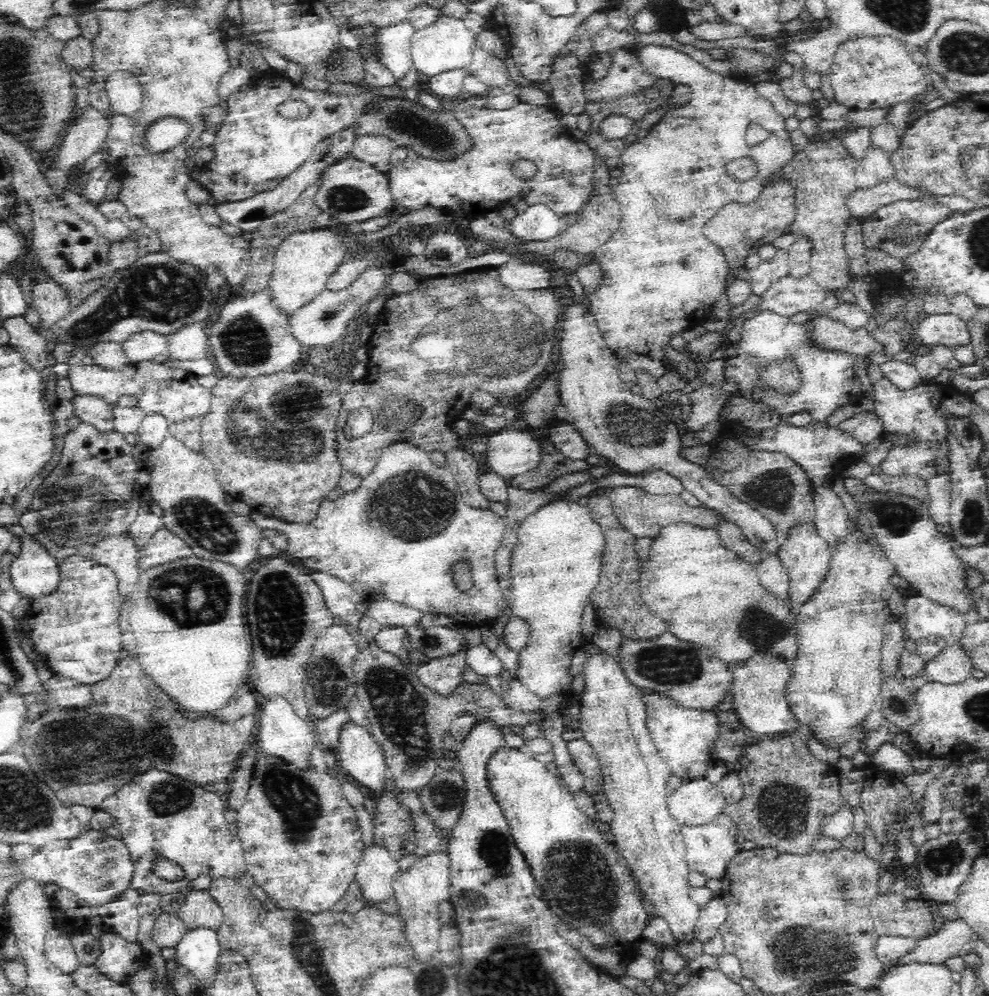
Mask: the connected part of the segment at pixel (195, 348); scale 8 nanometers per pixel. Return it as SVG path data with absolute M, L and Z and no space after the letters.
M188 324L168 338L167 352L175 361L209 358L209 344L202 324Z

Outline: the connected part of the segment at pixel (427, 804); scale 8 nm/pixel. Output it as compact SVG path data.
M458 765L439 768L429 781L418 789L424 812L434 824L449 832L462 814L467 792L466 779Z

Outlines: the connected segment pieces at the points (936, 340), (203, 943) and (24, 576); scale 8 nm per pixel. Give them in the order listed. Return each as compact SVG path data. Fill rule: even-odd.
M950 312L922 315L916 332L918 343L955 347L971 344L966 320Z
M197 926L183 934L176 946L176 960L200 980L211 975L222 950L216 929Z
M18 524L5 526L13 533L22 535L20 556L11 561L6 570L10 573L10 582L22 598L36 599L54 592L59 582L57 560L34 536L26 534Z

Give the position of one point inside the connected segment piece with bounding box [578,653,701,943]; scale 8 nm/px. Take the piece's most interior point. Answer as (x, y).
(612, 719)

